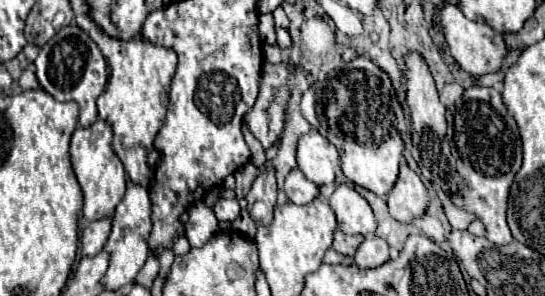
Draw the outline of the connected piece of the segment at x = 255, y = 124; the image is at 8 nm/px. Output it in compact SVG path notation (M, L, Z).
M265 63L261 71L259 95L253 109L245 115L249 131L267 149L275 143L275 133L271 131L271 121L285 121L285 103L289 99L287 63L271 65Z

